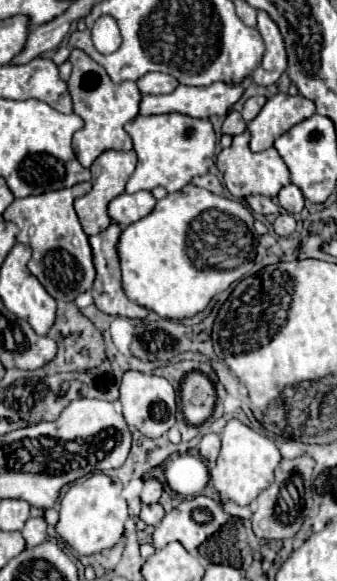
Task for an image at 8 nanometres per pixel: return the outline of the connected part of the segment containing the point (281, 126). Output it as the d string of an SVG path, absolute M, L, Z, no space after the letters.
M278 92L270 96L260 114L252 122L248 122L250 150L262 152L270 148L278 136L288 132L294 124L310 118L314 112L316 106L300 94L288 96Z

